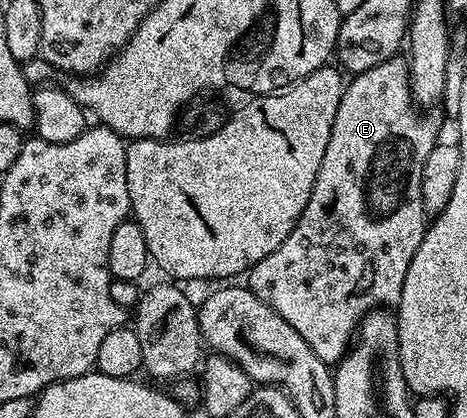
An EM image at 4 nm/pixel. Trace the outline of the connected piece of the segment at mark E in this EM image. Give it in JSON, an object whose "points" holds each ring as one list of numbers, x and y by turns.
{"points":[[404,59,371,66,371,70,358,72,350,80,353,81,345,84,339,110,335,110,331,138,299,222,279,250,267,254,247,273,247,287,287,318,299,330,299,338,330,366,345,357,364,316,382,306,395,306,401,300,407,266,411,266,427,227,423,198,417,194,423,182,423,162,439,143,436,122,417,113,418,105,409,90,409,66]]}

